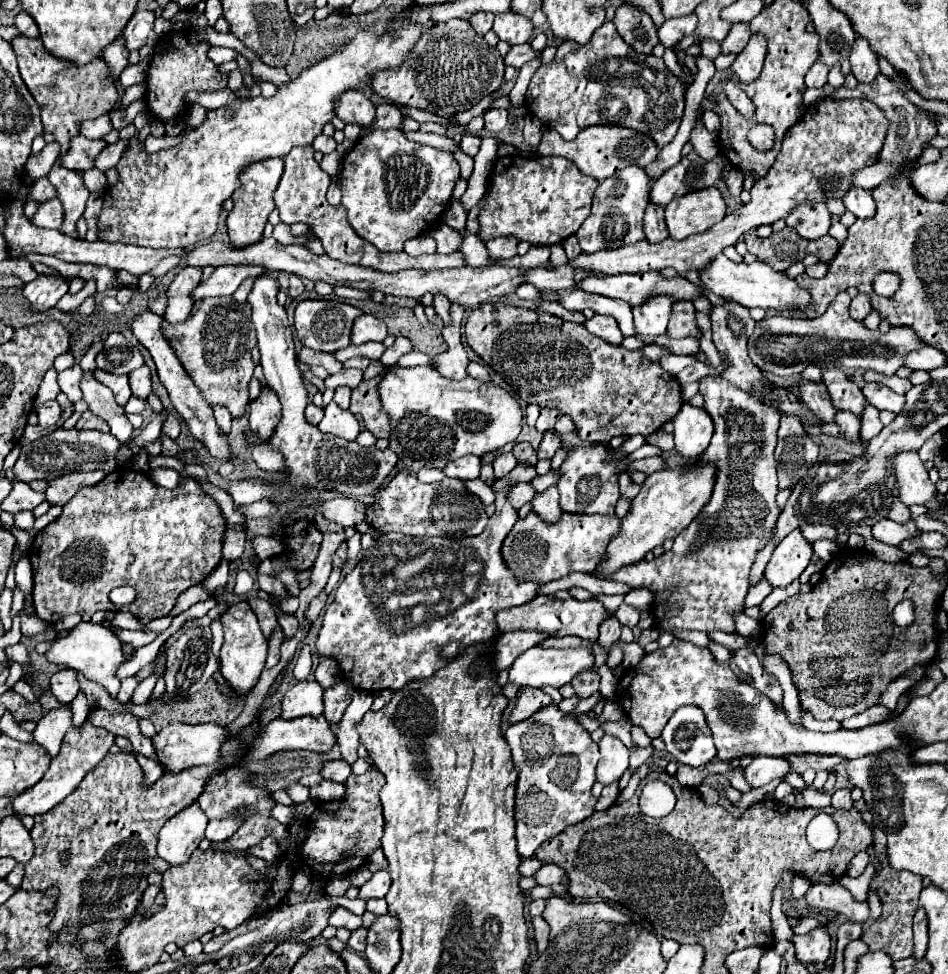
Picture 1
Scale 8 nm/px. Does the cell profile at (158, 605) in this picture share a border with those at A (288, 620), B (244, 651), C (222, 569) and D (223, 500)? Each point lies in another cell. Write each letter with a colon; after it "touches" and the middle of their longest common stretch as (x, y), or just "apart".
A: apart
B: apart
C: touches (213, 570)
D: touches (212, 499)

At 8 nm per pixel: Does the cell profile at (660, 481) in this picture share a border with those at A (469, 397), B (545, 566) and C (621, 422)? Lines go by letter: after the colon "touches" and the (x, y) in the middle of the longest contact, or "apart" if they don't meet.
A: apart
B: touches (608, 544)
C: apart

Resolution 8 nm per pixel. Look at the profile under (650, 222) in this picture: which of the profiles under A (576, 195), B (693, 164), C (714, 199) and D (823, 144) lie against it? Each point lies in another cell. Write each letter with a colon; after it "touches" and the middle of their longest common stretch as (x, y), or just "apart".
A: apart
B: touches (656, 204)
C: touches (664, 221)
D: touches (656, 242)

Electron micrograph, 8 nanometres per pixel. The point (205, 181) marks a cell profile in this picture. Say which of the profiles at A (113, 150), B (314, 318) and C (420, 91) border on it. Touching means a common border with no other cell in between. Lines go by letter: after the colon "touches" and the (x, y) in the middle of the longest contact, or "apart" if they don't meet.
A: touches (121, 154)
B: apart
C: touches (405, 57)

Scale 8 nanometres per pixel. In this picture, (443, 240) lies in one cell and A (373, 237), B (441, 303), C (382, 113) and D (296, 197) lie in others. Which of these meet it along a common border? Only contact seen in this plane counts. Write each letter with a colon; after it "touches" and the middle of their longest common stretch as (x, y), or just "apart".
A: touches (434, 226)
B: apart
C: apart
D: touches (446, 253)

